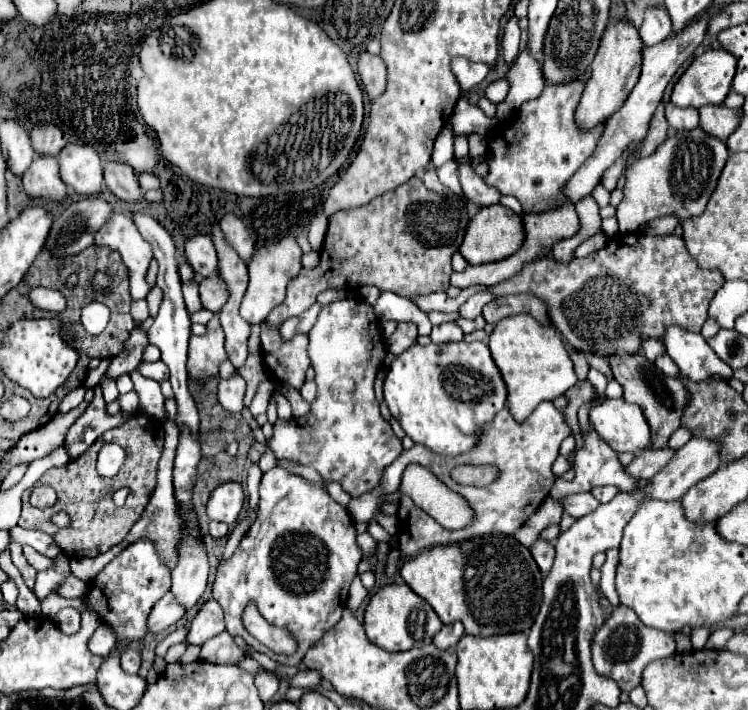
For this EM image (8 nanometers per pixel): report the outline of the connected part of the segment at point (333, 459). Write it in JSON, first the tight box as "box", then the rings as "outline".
{"box":[268,299,402,499],"outline":[[[342,299],[322,307],[318,321],[308,335],[308,355],[316,371],[318,385],[316,401],[312,403],[312,409],[306,417],[294,417],[290,421],[278,419],[274,425],[272,441],[268,441],[268,445],[278,459],[290,459],[314,467],[322,475],[322,479],[340,483],[344,491],[356,499],[364,493],[374,491],[380,485],[384,469],[402,453],[402,441],[394,435],[390,423],[382,417],[380,405],[374,395],[374,379],[380,363],[386,357],[386,341],[372,305],[362,299]]]}

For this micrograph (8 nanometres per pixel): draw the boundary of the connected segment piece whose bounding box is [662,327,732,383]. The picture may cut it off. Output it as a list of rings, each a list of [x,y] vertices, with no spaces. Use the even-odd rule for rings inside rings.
[[[670,327],[662,343],[666,347],[666,353],[680,367],[682,377],[688,381],[698,383],[714,373],[720,373],[726,379],[732,377],[732,369],[718,359],[718,355],[710,349],[700,333]]]

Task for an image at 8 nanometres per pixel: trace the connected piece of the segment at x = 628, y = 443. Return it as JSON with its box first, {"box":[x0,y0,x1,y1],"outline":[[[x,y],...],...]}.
{"box":[590,397,650,453],"outline":[[[606,397],[590,409],[590,425],[616,453],[640,451],[650,443],[650,429],[638,405],[626,403],[622,397]]]}

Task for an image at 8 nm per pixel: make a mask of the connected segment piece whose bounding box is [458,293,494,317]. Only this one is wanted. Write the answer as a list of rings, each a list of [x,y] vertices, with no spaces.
[[[476,293],[476,295],[472,295],[472,297],[458,309],[460,317],[478,317],[480,311],[482,311],[482,307],[484,307],[486,303],[490,303],[490,299],[494,299],[490,293]]]

